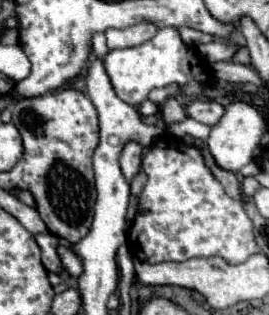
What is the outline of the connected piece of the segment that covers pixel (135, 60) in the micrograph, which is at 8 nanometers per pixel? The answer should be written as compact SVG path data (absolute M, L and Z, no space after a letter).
M175 27L159 29L153 39L137 47L109 51L105 57L105 71L113 83L115 93L129 105L143 103L147 99L147 93L157 87L179 85L183 95L197 97L203 95L203 91L213 83L213 71L207 61L203 61L193 47L183 43Z

